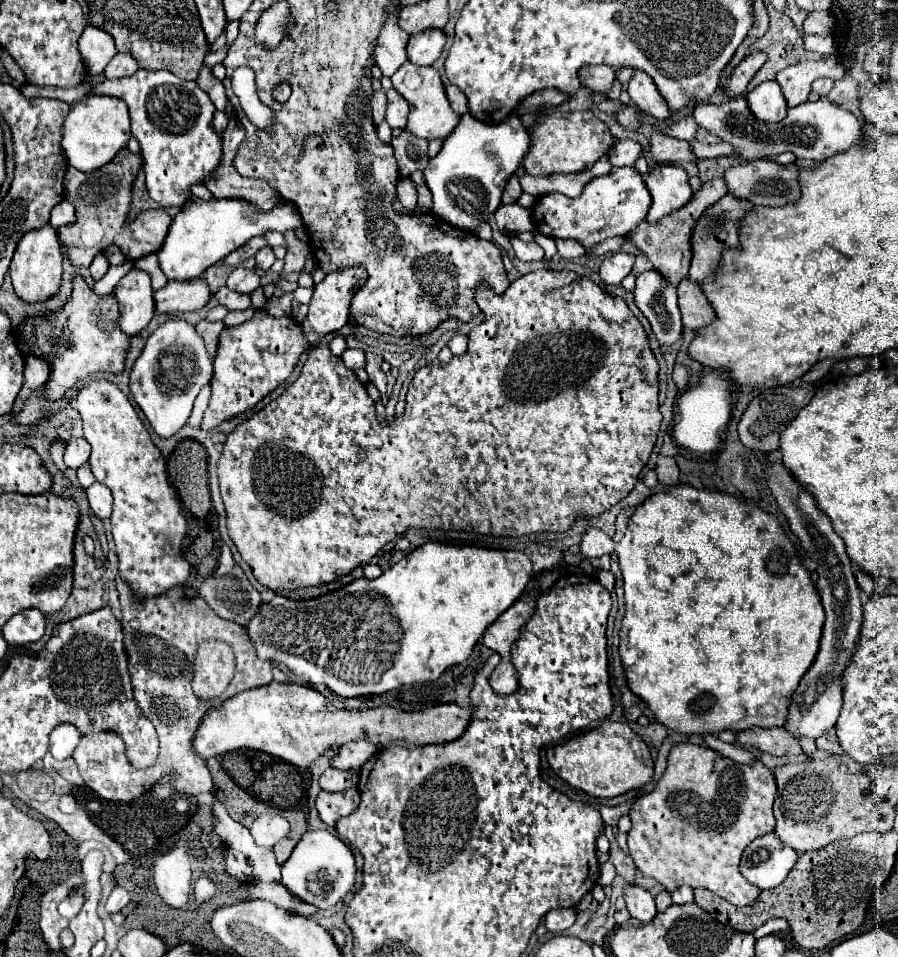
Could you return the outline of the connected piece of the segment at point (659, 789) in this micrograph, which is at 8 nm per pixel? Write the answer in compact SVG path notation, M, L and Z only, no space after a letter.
M677 743L671 747L667 757L667 769L657 781L651 793L645 793L637 801L633 801L629 819L629 853L635 867L647 875L657 879L669 893L673 893L681 885L703 887L723 897L731 905L745 907L757 901L761 889L745 881L739 873L739 861L743 849L757 837L771 833L775 829L773 803L777 797L777 785L773 781L773 771L763 763L741 765L731 759L725 759L721 753L699 747L693 743Z

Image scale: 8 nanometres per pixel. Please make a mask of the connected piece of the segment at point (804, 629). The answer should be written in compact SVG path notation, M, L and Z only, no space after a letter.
M675 485L665 487L657 495L645 499L629 519L629 527L625 537L615 545L619 555L619 567L625 581L625 617L619 631L619 655L627 679L627 687L651 709L657 723L665 725L671 731L683 735L717 735L721 731L745 731L753 727L769 729L769 727L785 727L791 697L801 681L801 677L809 671L815 661L819 649L821 627L825 621L825 611L821 599L817 597L815 583L809 577L809 571L801 565L793 543L785 537L779 521L759 507L747 509L741 497L725 495L719 491L693 489L691 485Z

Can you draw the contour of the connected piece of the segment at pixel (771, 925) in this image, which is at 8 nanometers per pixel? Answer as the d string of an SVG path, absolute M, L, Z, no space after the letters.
M769 919L769 921L763 923L761 927L757 927L757 929L753 931L753 935L755 935L755 939L759 939L759 937L763 937L763 935L781 933L781 931L789 931L787 921L785 921L785 919Z

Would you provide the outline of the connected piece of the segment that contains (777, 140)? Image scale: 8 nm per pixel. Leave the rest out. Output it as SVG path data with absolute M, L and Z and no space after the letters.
M743 97L731 99L723 105L709 105L699 103L693 111L695 121L705 127L709 133L717 135L721 141L727 141L735 147L735 155L753 161L753 159L771 159L779 153L791 151L797 159L811 159L823 161L837 153L845 153L851 147L859 145L863 139L863 121L859 121L851 111L827 101L825 97L811 103L803 103L787 111L787 117L777 125L767 125L755 121L751 115L747 101Z

